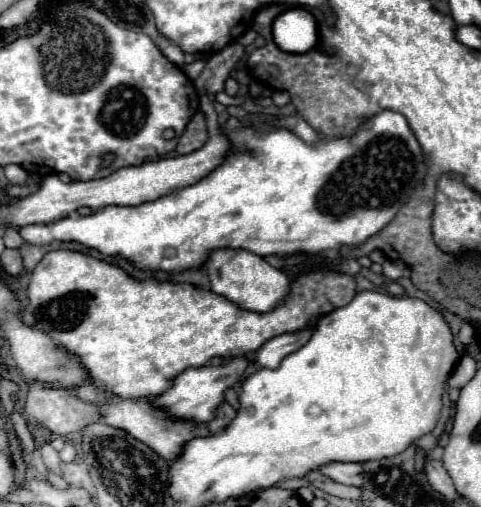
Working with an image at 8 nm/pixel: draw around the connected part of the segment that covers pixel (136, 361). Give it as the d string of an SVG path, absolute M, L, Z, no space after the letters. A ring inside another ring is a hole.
M54 250L48 252L42 262L30 274L30 282L26 286L28 306L22 312L22 322L34 330L40 330L52 338L56 346L62 346L68 354L78 356L80 366L88 372L92 384L106 394L110 402L110 394L124 400L140 400L140 398L156 398L160 396L178 376L178 372L186 368L200 368L214 356L220 358L238 358L254 354L264 342L274 336L300 332L304 330L314 316L330 314L338 306L346 306L354 298L354 278L346 274L336 274L328 270L318 270L312 274L304 274L292 280L292 292L286 302L272 312L258 314L240 310L230 300L198 290L190 284L170 284L170 282L154 282L144 280L138 282L130 278L122 268L112 266L108 262L96 260L92 256L70 252L70 250Z

